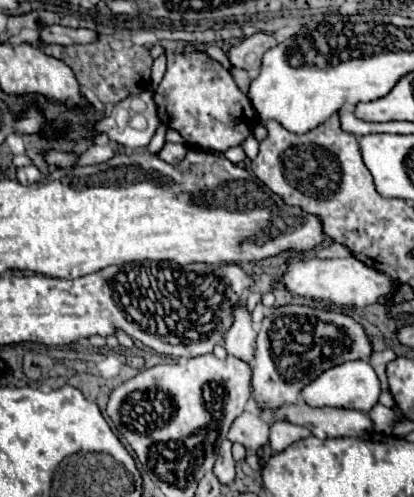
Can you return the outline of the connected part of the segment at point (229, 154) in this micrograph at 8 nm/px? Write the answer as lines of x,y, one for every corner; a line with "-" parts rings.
234,146
234,148
228,148
226,152
214,152
214,154
216,154
216,156
226,158
226,160
230,160
232,164
240,164
240,162
246,158
246,154
244,154
242,146

